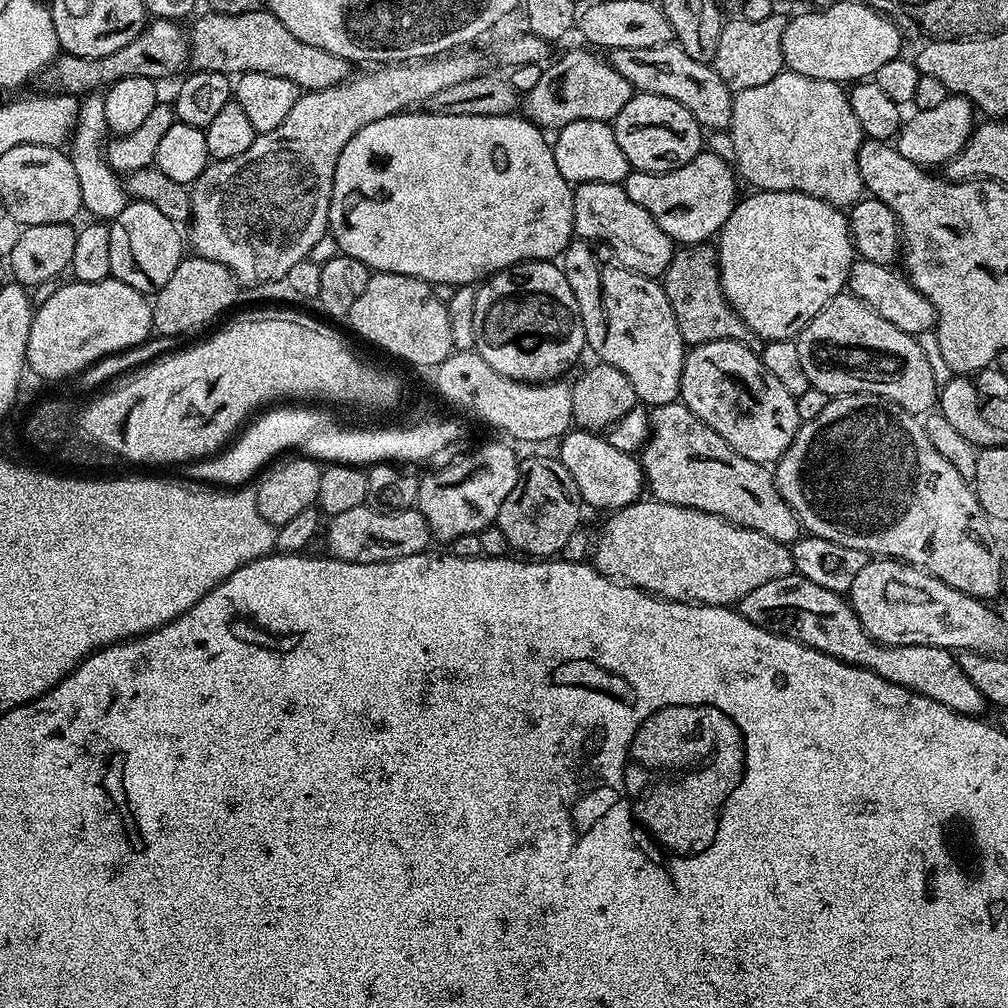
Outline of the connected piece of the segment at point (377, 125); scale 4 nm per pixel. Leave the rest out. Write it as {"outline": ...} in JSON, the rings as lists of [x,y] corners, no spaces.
{"outline":[[[405,110],[378,118],[378,122],[370,122],[370,126],[362,126],[346,146],[342,146],[342,154],[338,154],[338,162],[334,166],[334,186],[330,198],[330,214],[328,215],[328,231],[336,239],[337,249],[350,258],[358,258],[369,270],[406,274],[426,283],[476,284],[483,282],[495,272],[503,268],[513,268],[525,260],[551,260],[563,256],[574,239],[574,210],[572,209],[573,185],[562,178],[562,170],[554,162],[552,144],[543,131],[531,120],[520,114],[511,116],[479,116],[478,114],[442,114],[427,110]]]}

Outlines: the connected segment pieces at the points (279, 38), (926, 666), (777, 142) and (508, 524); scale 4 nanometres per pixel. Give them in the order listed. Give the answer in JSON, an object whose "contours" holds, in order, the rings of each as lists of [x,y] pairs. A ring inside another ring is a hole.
{"contours":[[[[208,10],[205,13],[191,21],[192,28],[190,24],[190,64],[195,71],[274,74],[277,78],[290,78],[290,82],[310,92],[321,92],[341,84],[350,75],[349,61],[294,38],[270,11],[226,14]]],[[[799,574],[774,578],[774,582],[762,582],[758,590],[750,590],[750,594],[740,600],[738,610],[746,619],[754,622],[754,626],[787,634],[799,644],[830,654],[847,664],[870,670],[911,692],[934,698],[934,702],[942,702],[942,706],[950,706],[950,710],[963,716],[979,717],[983,713],[980,711],[986,708],[986,701],[978,686],[966,678],[959,659],[949,649],[921,644],[878,644],[870,638],[870,634],[866,634],[851,603],[843,595],[823,589]]],[[[779,72],[770,82],[762,82],[762,86],[750,86],[746,90],[736,92],[732,97],[732,122],[730,133],[732,132],[732,152],[736,155],[734,168],[741,177],[744,176],[753,185],[753,189],[762,192],[801,192],[810,194],[814,198],[822,198],[827,204],[832,204],[841,210],[851,209],[857,200],[865,195],[866,189],[862,182],[862,174],[858,170],[858,150],[864,143],[866,137],[864,131],[860,129],[858,118],[854,118],[854,110],[848,101],[848,92],[845,85],[835,84],[829,80],[819,80],[818,78],[806,78],[797,72]]],[[[528,456],[520,460],[520,477],[514,486],[514,490],[510,490],[510,494],[506,494],[506,502],[502,502],[502,510],[498,510],[496,515],[495,527],[502,530],[502,534],[506,534],[506,542],[509,549],[518,551],[517,553],[523,554],[528,558],[552,558],[557,554],[563,553],[564,547],[570,542],[570,534],[574,534],[581,527],[580,524],[580,508],[582,509],[582,501],[580,499],[580,491],[578,486],[574,486],[574,478],[570,478],[570,470],[566,470],[566,466],[562,466],[559,458],[552,460],[548,456]]]]}

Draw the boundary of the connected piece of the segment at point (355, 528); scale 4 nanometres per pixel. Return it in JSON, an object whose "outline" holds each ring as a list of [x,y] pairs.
{"outline":[[[365,503],[362,506],[354,506],[354,510],[346,510],[342,514],[331,517],[322,532],[322,541],[324,540],[325,546],[328,547],[325,548],[327,555],[351,564],[365,564],[406,558],[429,547],[428,523],[419,508],[415,506],[395,510],[376,508],[371,508]]]}

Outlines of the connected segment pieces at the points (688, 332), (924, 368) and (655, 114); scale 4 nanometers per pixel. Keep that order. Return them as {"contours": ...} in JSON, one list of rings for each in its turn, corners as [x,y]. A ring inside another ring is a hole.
{"contours":[[[[711,243],[685,244],[677,247],[670,258],[670,266],[662,277],[664,293],[670,302],[670,310],[674,310],[674,322],[678,322],[678,330],[682,334],[685,345],[695,346],[711,340],[727,340],[744,338],[749,335],[746,322],[742,322],[739,314],[730,306],[726,294],[720,285],[720,262],[716,258],[715,247]]],[[[841,294],[826,302],[826,306],[822,306],[822,310],[810,318],[795,341],[809,385],[822,390],[830,398],[865,392],[880,396],[883,400],[893,400],[913,414],[927,413],[937,403],[938,385],[934,374],[930,374],[930,365],[926,363],[926,354],[922,354],[919,339],[898,330],[894,322],[886,322],[882,314],[874,314],[874,310],[870,310],[870,306],[856,296]]],[[[636,92],[626,106],[611,121],[618,146],[626,154],[629,165],[638,172],[669,172],[678,166],[686,166],[702,151],[700,144],[705,133],[699,122],[674,98],[666,98],[649,92]]]]}

